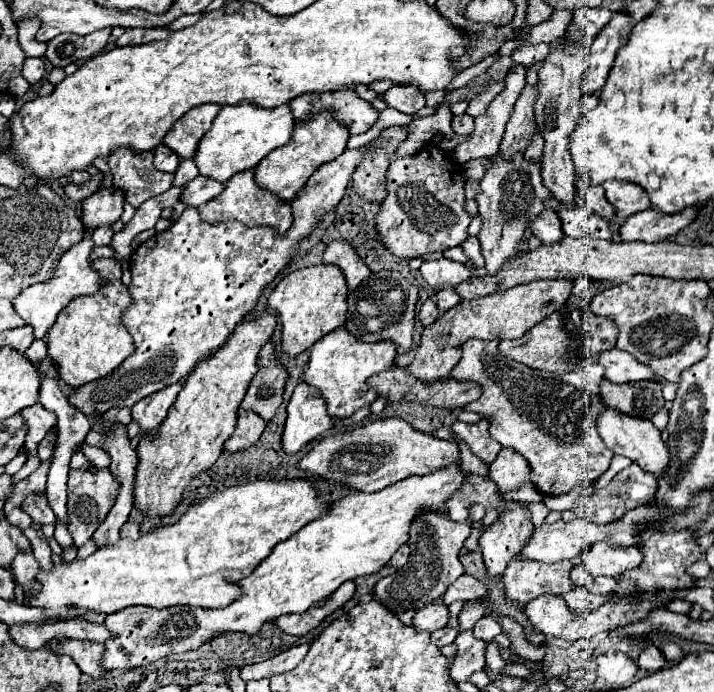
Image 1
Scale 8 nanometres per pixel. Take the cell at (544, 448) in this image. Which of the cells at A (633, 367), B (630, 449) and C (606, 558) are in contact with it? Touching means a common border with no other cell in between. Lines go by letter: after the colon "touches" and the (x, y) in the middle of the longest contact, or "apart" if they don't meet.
A: touches (602, 369)
B: touches (599, 433)
C: apart

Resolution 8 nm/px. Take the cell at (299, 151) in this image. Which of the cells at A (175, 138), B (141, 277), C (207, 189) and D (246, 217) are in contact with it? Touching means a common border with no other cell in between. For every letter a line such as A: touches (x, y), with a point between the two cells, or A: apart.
A: apart
B: touches (313, 173)
C: apart
D: touches (268, 190)

